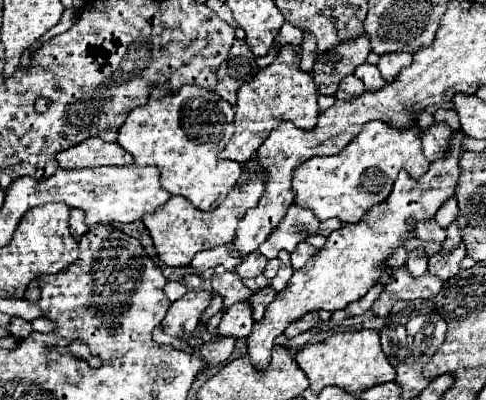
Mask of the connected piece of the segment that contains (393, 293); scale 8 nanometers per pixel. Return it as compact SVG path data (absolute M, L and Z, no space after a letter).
M392 267L392 279L386 289L378 295L372 305L372 313L376 317L386 317L396 301L414 301L414 299L432 299L442 289L444 281L436 279L428 271L422 277L412 277L408 267Z

